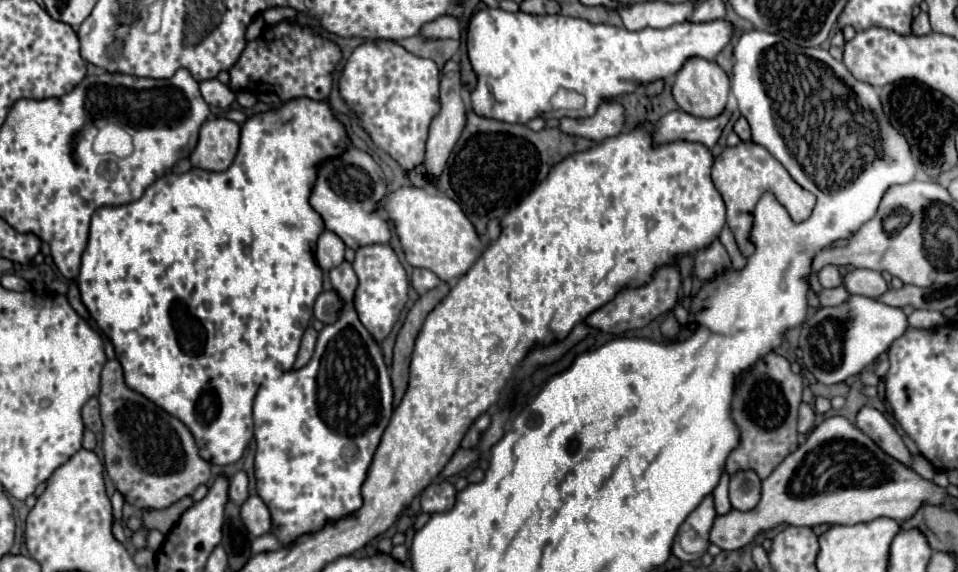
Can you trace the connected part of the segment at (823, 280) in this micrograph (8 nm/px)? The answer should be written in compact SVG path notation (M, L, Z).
M828 265L828 267L822 267L820 273L818 273L818 281L822 287L830 289L830 287L838 287L840 281L842 281L842 275L838 271L836 265Z

